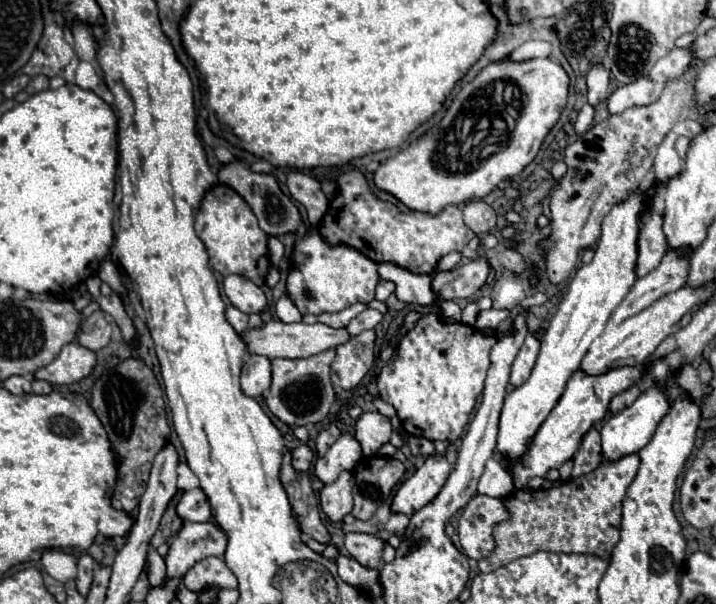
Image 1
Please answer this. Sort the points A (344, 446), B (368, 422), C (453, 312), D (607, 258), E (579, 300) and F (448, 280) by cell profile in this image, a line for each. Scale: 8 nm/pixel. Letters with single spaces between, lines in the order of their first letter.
A
B
C
D E
F

